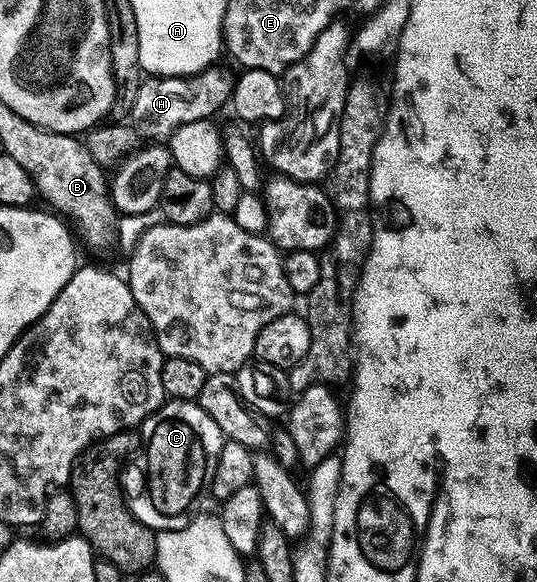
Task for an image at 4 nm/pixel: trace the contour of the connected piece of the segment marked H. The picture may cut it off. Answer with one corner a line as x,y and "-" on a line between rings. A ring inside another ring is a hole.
219,67
207,68
201,74
191,76
148,76
138,87
137,97
131,106
129,123
140,138
147,141
161,141
183,124
193,120
212,118
215,111
230,100
233,86
232,76
223,73

